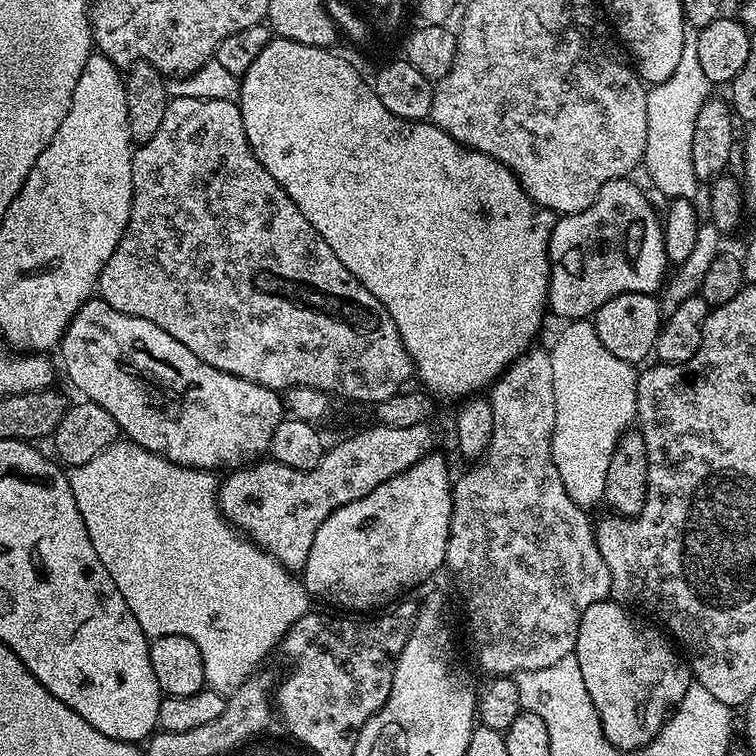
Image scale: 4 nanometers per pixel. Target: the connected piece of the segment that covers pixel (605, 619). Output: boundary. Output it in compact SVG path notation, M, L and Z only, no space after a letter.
M611 599L594 602L594 606L590 606L590 610L586 610L582 614L582 622L578 626L578 638L576 639L576 651L574 653L578 658L578 666L582 669L582 682L586 682L586 690L590 690L590 702L594 702L594 706L598 710L598 718L602 722L606 738L624 754L632 754L635 753L636 749L644 748L660 733L664 721L671 716L673 708L680 705L686 690L694 683L691 667L687 659L674 647L673 641L659 627L656 627L657 629L651 628L650 625L643 624L642 621L635 620L632 616L635 615L629 609L622 604L613 602Z

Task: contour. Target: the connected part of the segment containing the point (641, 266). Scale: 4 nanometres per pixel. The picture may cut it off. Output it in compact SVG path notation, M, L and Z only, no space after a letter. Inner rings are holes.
M632 178L625 182L613 182L607 184L599 198L593 202L586 210L579 214L564 214L553 223L552 233L550 234L550 246L548 247L548 302L547 307L556 316L561 316L561 321L571 322L591 317L604 303L608 302L616 295L626 294L627 292L645 292L656 294L661 291L662 285L666 280L666 273L669 271L670 263L664 249L664 229L661 217L656 217L656 212L652 209L652 204L648 201L648 196L632 181Z

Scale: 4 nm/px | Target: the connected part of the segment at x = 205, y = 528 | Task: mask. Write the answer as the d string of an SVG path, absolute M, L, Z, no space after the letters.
M117 438L110 446L106 446L84 465L73 467L68 472L70 490L74 490L74 502L78 502L78 514L82 514L82 522L86 522L86 534L90 534L90 542L94 542L94 551L102 558L102 566L106 566L110 578L114 578L114 586L118 586L122 598L126 598L126 606L130 606L130 614L138 620L144 633L150 640L178 634L190 638L198 646L204 663L204 683L225 698L233 696L244 684L248 683L252 672L272 651L277 651L284 635L310 610L310 597L304 588L303 579L297 578L287 568L281 566L276 557L257 547L246 536L229 524L220 512L220 503L216 500L218 476L215 471L203 468L183 468L180 464L170 462L142 446L138 446L127 438Z

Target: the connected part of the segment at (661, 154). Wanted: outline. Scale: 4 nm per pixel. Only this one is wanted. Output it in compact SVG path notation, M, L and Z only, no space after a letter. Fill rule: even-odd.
M685 23L682 38L682 59L678 62L674 74L661 84L648 88L646 102L646 150L642 161L643 171L648 171L652 184L668 196L669 201L676 199L692 200L698 189L694 174L694 158L690 146L694 142L694 124L698 122L698 110L710 99L710 85L706 73L698 59L699 28Z

